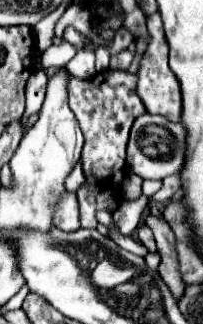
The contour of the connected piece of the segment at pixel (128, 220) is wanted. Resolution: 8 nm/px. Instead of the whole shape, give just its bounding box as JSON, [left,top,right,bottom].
[113,195,149,235]

